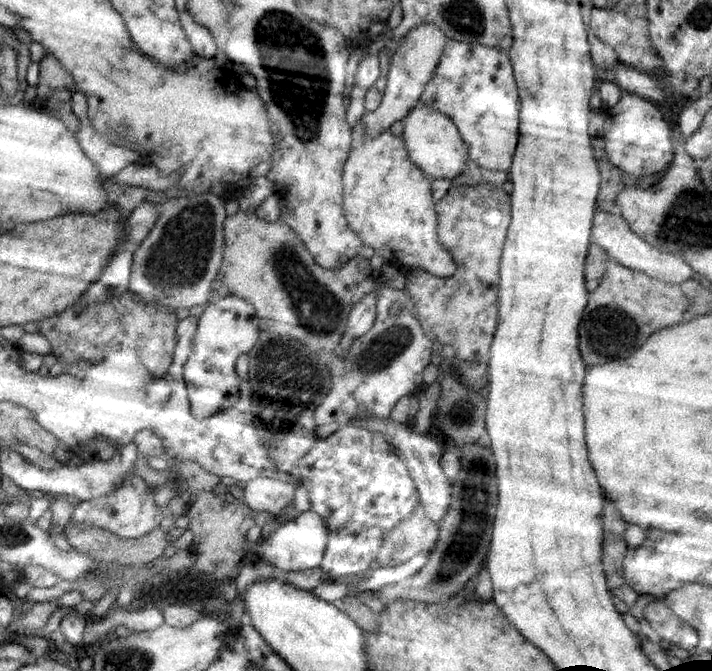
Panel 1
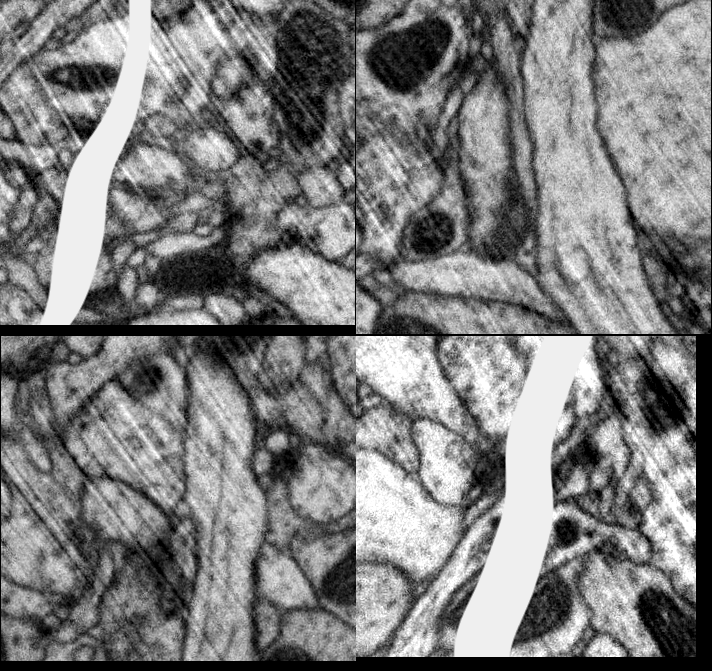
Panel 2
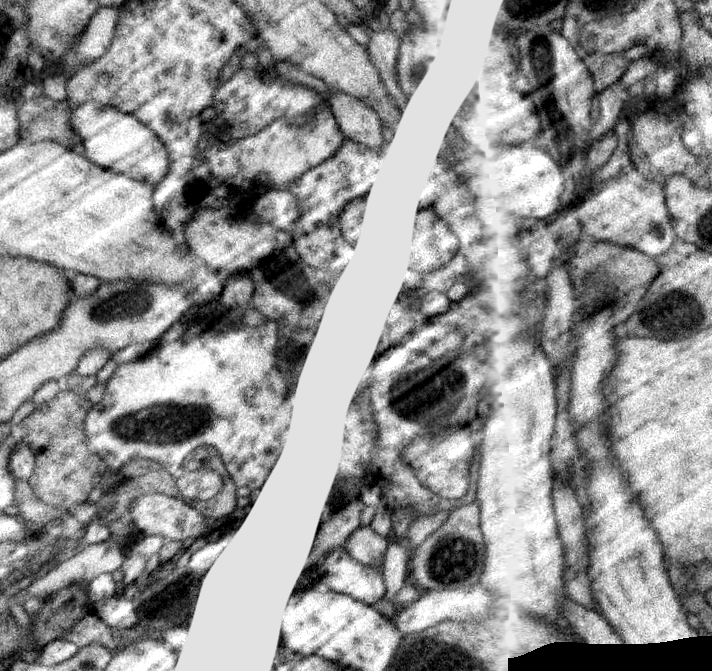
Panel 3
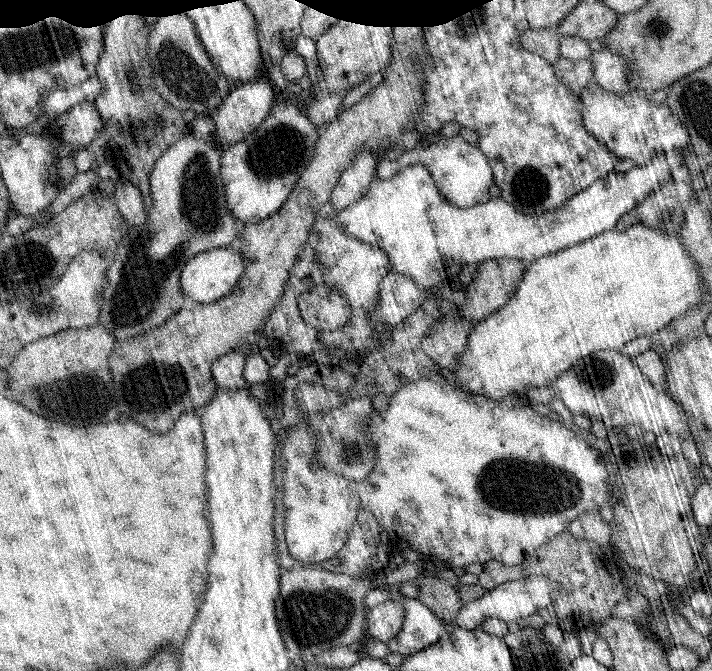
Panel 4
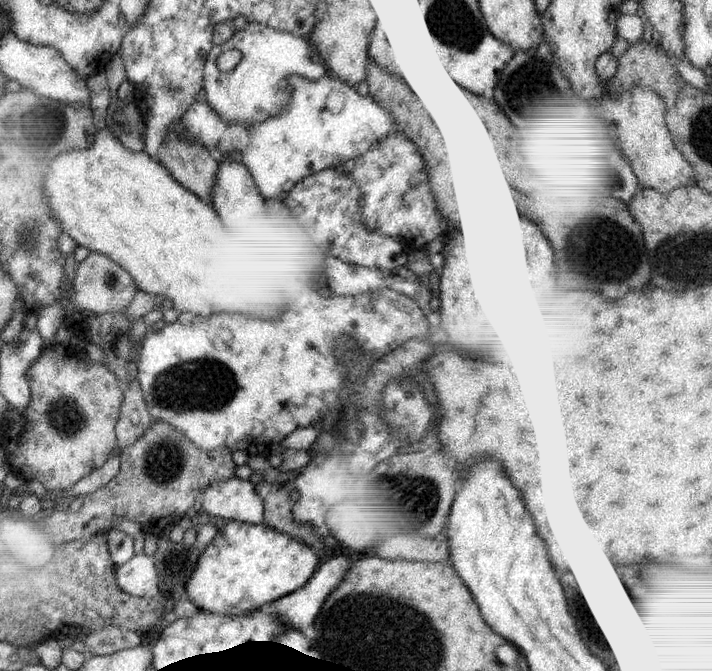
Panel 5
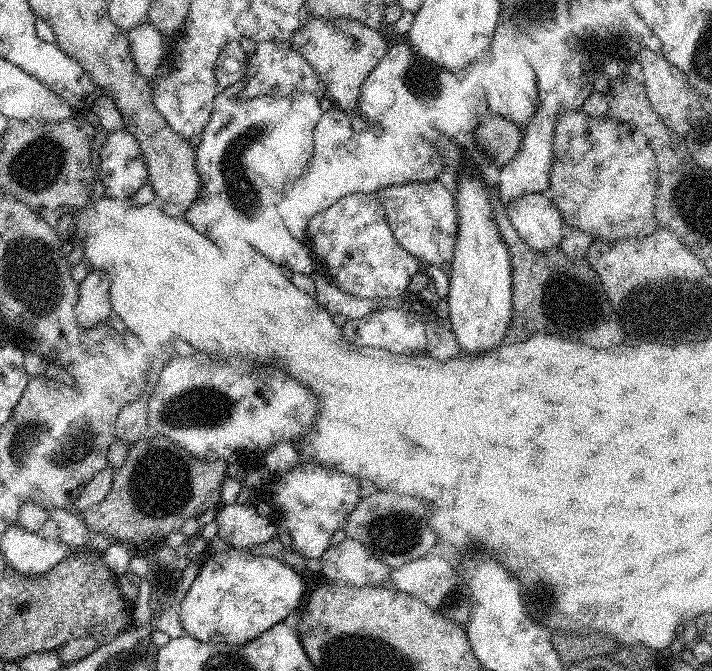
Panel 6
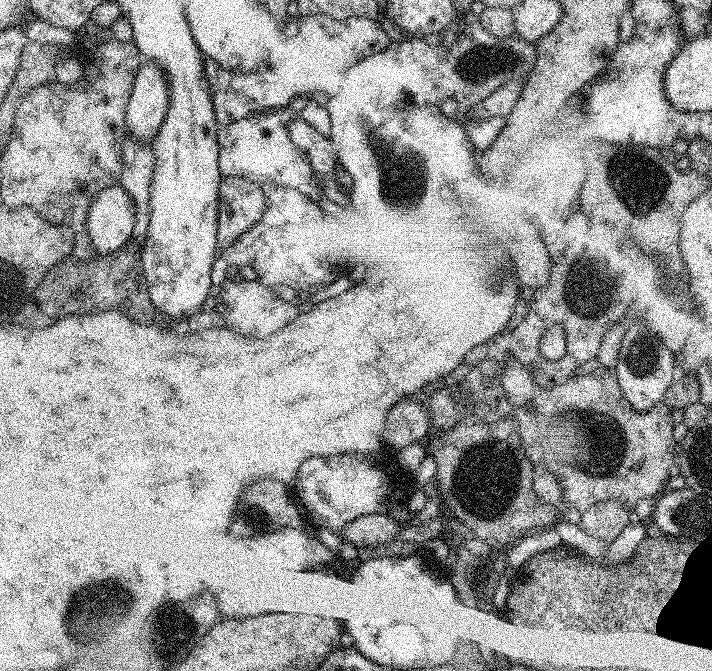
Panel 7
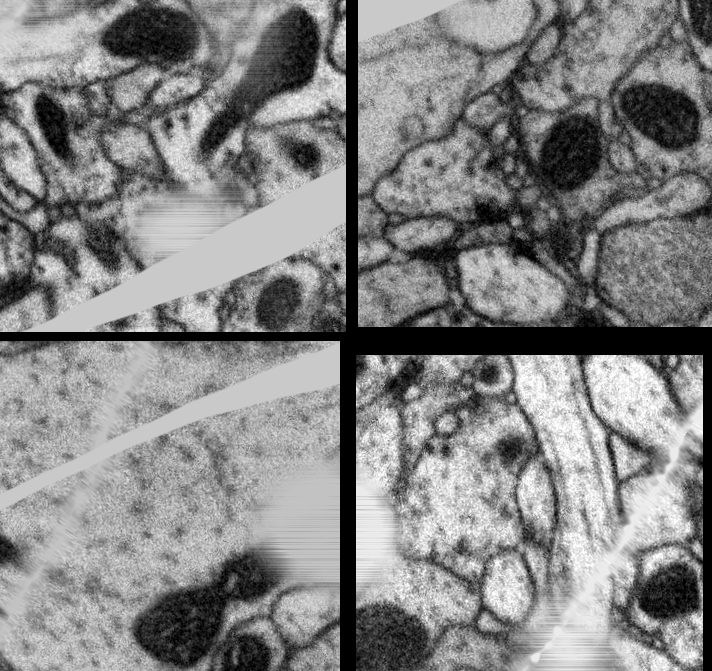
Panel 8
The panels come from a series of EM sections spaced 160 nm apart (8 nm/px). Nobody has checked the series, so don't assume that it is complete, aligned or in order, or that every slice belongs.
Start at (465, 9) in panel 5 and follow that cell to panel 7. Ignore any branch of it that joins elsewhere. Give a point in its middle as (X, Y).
(408, 75)

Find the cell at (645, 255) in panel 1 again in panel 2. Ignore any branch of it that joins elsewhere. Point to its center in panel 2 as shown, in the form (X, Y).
(280, 580)

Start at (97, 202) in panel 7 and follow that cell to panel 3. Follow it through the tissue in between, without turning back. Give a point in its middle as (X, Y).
(527, 181)

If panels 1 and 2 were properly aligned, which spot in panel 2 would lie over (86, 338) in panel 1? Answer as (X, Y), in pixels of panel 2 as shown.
(86, 13)

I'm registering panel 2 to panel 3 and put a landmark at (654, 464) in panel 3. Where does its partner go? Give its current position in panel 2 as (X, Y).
(625, 158)

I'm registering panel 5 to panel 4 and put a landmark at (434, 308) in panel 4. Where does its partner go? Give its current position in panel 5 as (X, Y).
(261, 210)

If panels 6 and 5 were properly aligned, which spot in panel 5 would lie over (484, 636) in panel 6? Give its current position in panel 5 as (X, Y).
(492, 599)

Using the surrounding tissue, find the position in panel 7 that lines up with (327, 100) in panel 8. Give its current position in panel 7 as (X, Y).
(676, 133)

